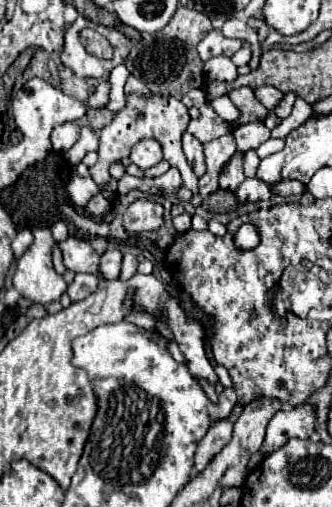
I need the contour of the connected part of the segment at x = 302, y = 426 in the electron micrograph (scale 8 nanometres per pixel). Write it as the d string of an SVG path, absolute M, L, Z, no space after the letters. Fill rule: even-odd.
M294 406L292 410L286 412L278 412L268 428L266 428L266 438L262 444L262 454L264 458L268 454L272 454L272 450L278 450L280 446L284 446L284 442L288 442L288 438L310 438L310 434L314 432L314 408L312 406Z

